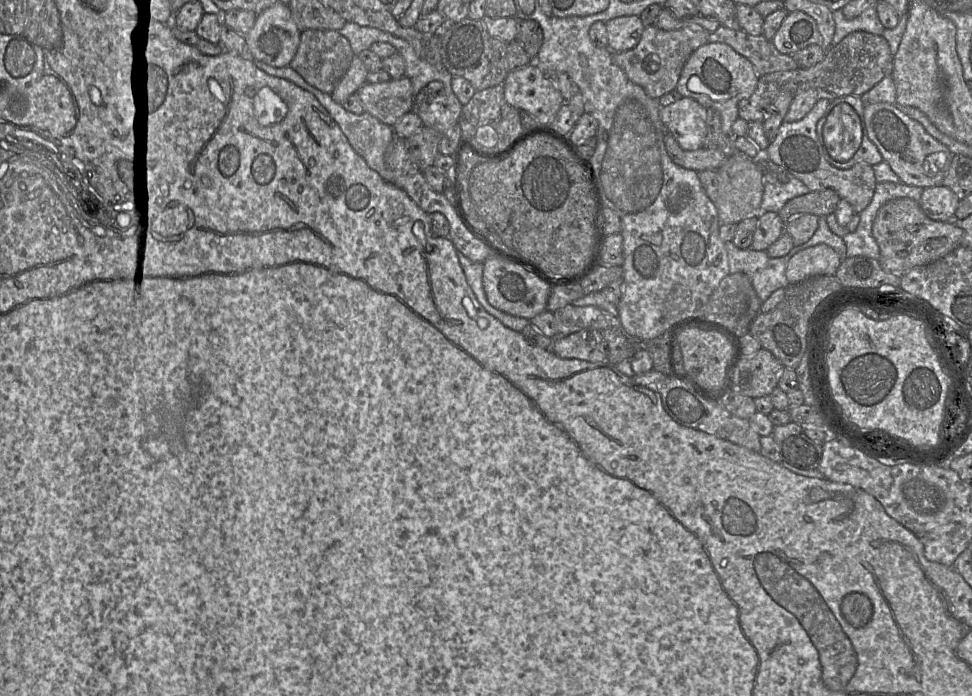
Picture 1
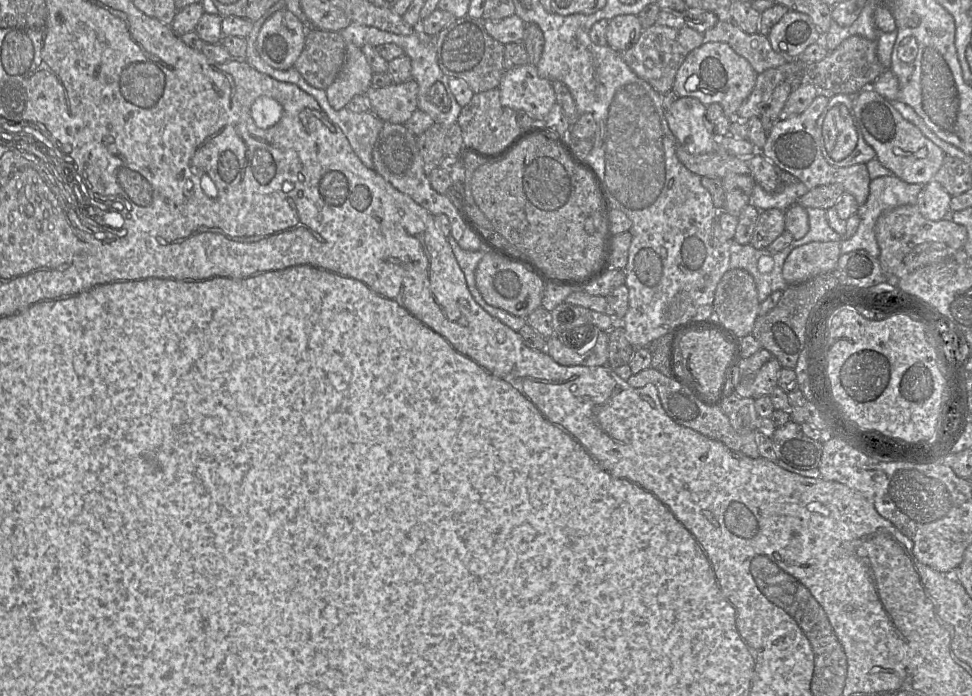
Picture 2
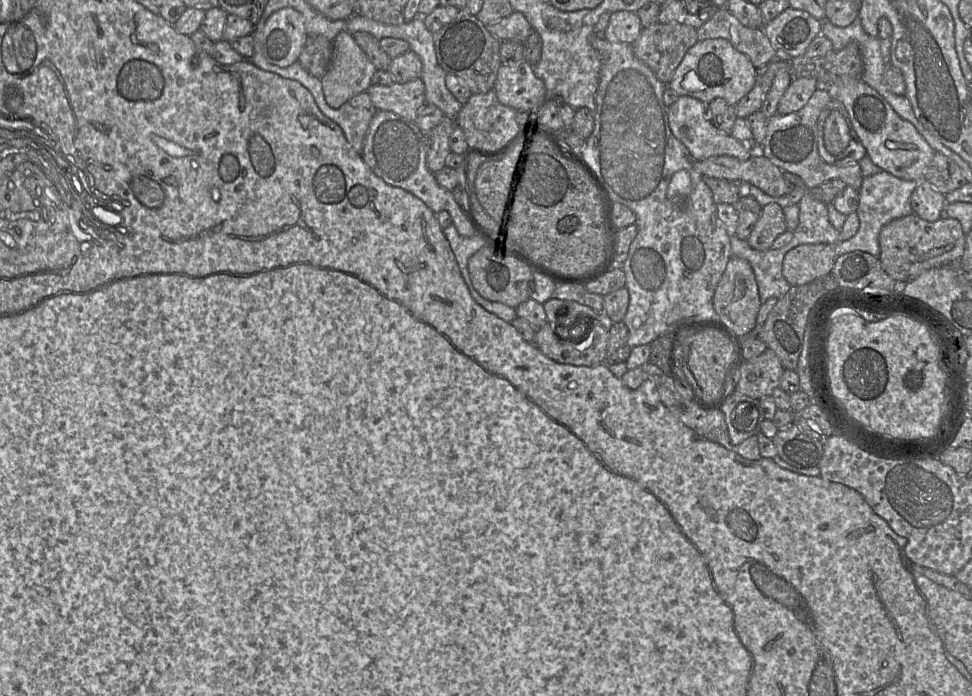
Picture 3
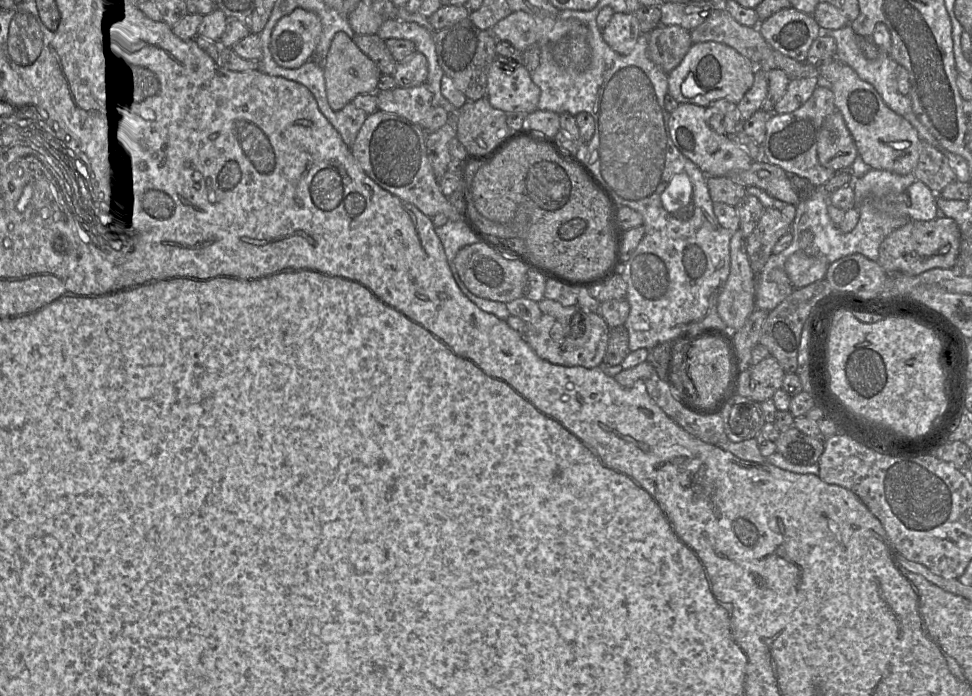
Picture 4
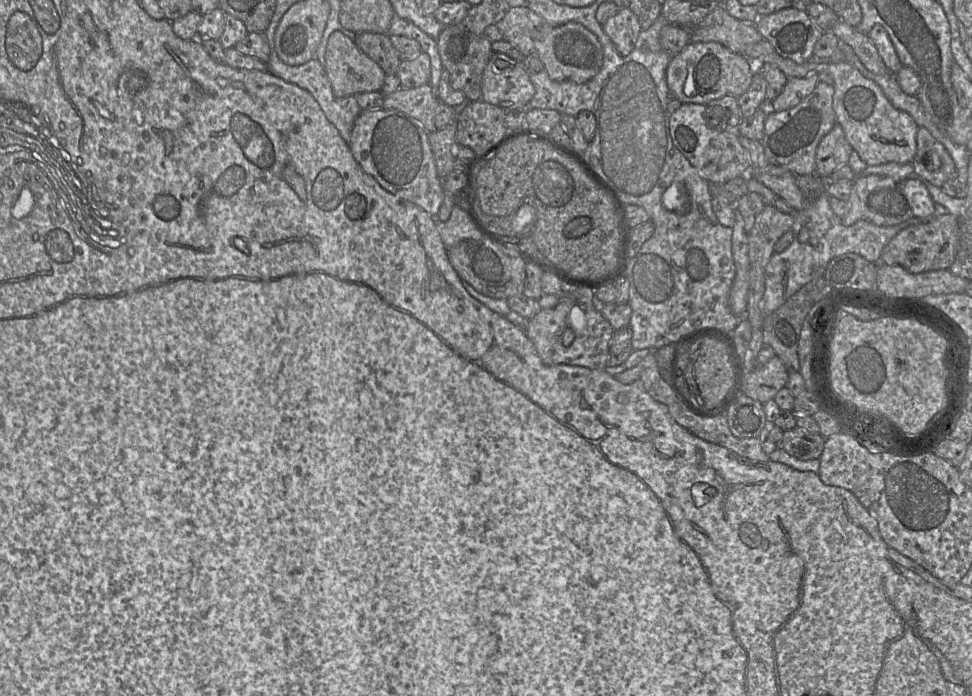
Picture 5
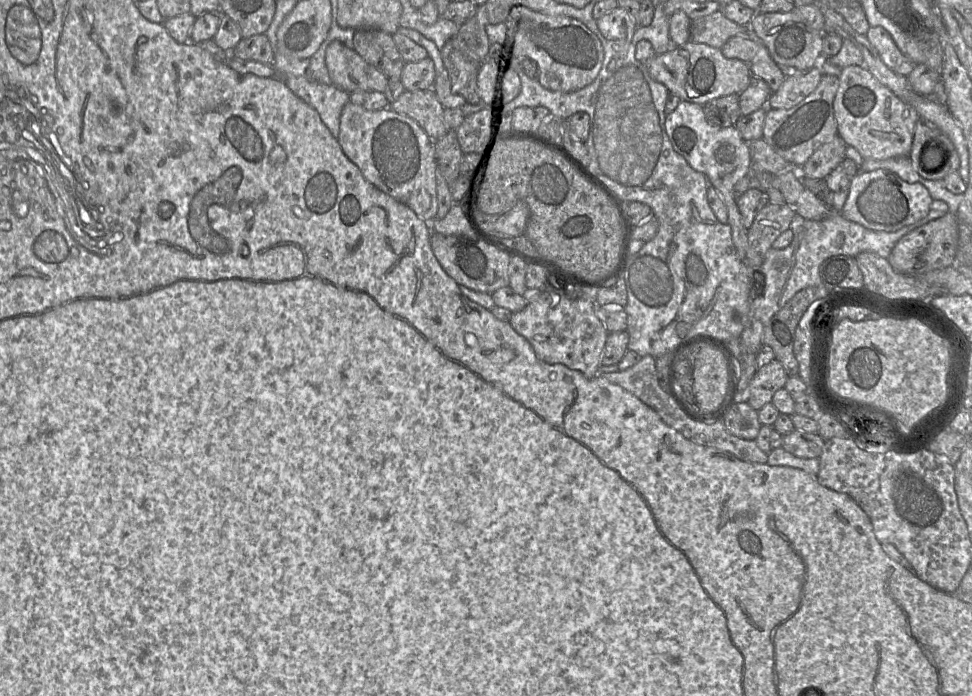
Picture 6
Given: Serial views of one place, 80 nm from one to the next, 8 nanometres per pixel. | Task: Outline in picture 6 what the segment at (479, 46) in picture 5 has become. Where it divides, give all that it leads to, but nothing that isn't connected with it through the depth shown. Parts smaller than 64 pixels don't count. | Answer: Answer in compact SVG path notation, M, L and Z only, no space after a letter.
M456 35L444 44L440 54L452 93L462 96L466 103L478 104L477 75L481 63L468 58L458 49Z

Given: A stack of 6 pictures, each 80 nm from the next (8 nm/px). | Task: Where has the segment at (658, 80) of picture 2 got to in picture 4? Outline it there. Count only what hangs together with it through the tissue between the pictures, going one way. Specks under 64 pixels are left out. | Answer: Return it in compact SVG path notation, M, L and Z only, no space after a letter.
M659 25L648 34L646 54L668 75L681 63L692 44L687 29L678 25Z

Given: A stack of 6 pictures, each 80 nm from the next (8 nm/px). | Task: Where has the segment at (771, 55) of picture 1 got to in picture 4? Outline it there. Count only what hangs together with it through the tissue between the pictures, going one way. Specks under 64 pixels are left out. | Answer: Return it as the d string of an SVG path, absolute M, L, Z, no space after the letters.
M719 5L702 24L690 31L693 43L715 41L726 44L757 67L767 69L771 65L772 47L761 35L758 27L745 26Z

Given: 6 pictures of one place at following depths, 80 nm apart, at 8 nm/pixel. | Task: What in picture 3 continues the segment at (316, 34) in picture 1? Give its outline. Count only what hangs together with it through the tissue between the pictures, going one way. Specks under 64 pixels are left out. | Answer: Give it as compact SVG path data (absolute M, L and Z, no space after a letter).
M309 35L298 62L313 76L322 79L333 58L333 41L323 35Z

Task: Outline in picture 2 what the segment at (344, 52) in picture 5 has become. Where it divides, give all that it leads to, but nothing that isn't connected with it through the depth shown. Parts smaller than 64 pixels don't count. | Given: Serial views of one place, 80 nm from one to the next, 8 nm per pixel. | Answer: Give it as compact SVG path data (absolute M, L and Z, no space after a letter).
M347 43L344 65L335 81L325 90L329 104L340 110L354 96L365 95L372 86L373 74L362 48Z

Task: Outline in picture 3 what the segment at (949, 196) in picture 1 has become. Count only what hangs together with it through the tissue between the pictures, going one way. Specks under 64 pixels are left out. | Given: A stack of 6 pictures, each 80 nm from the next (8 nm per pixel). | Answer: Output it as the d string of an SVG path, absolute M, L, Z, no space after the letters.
M925 180L918 183L911 195L912 212L928 222L939 220L945 206L945 195Z

